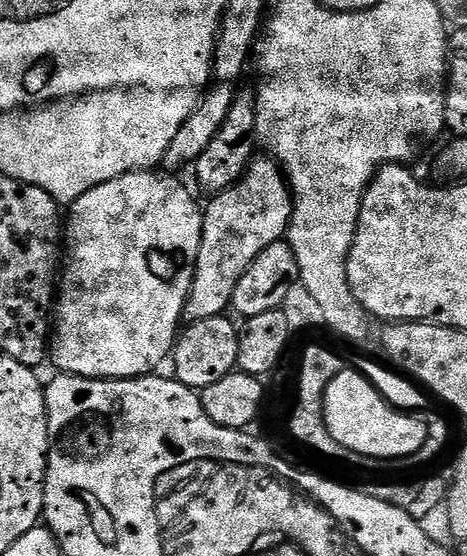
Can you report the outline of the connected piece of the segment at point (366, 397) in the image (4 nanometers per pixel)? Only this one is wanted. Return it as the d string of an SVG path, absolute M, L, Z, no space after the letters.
M342 372L333 378L333 382L329 382L323 403L323 417L329 434L333 434L341 446L361 458L400 460L403 456L411 456L421 450L419 440L423 440L423 428L419 428L415 420L403 420L403 416L387 412L379 396L367 388L367 380L361 376L347 376Z

